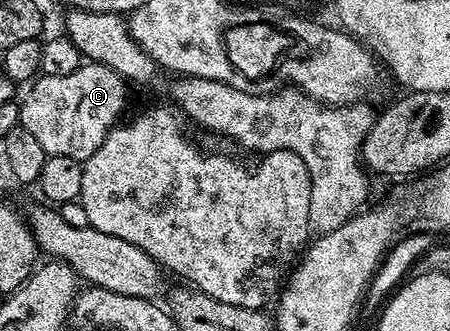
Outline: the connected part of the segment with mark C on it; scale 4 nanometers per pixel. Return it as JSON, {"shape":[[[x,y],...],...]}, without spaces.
{"shape":[[[86,61],[78,70],[71,72],[71,76],[47,76],[41,74],[28,87],[25,99],[20,99],[21,121],[19,125],[27,128],[36,140],[39,140],[40,147],[44,148],[48,155],[71,156],[76,162],[86,162],[103,144],[103,140],[113,127],[118,125],[121,113],[125,110],[125,86],[126,79],[98,62]]]}

